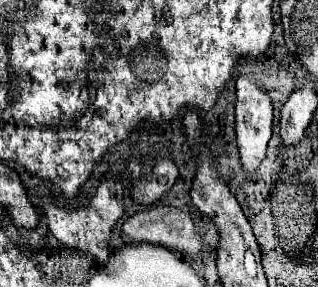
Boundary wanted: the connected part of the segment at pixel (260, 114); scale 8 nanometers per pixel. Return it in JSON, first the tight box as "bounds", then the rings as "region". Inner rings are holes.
{"bounds":[235,75,273,175],"region":[[[239,75],[237,79],[237,103],[235,103],[235,131],[237,131],[237,149],[241,157],[241,167],[247,175],[253,175],[261,161],[265,159],[265,149],[271,139],[271,123],[273,123],[273,107],[267,97],[251,79]]]}

